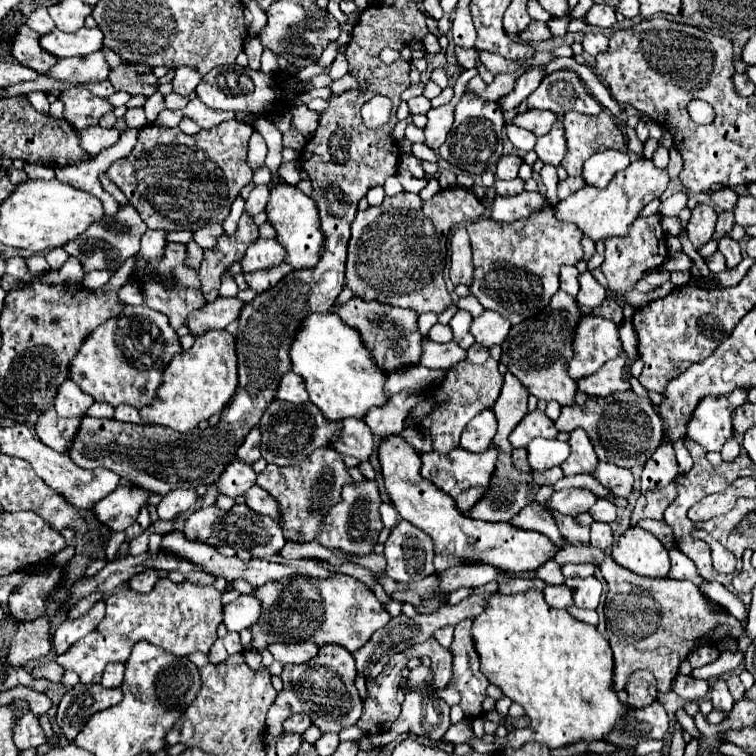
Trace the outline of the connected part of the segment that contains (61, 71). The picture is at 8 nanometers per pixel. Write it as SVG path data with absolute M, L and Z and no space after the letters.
M94 51L90 57L74 57L74 59L60 59L54 69L50 69L52 77L62 81L74 83L92 83L104 81L110 75L110 65L104 59L104 51Z

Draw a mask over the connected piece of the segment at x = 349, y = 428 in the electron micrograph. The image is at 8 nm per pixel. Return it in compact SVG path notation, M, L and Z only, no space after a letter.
M342 421L342 437L334 443L334 449L342 457L354 457L358 461L368 461L374 451L374 435L364 421Z

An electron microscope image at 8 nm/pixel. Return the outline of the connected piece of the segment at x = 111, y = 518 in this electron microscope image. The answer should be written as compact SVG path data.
M118 485L112 493L108 493L108 497L100 499L98 505L94 505L94 513L112 531L124 531L136 521L140 509L148 503L148 499L150 491L142 487Z

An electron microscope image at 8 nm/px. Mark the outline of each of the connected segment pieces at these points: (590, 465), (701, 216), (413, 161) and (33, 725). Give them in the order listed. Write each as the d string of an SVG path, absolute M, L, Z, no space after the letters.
M574 429L570 433L570 457L566 459L566 463L562 463L560 467L564 469L566 475L578 475L578 473L592 473L598 465L598 455L586 435L584 429Z
M696 205L692 209L692 217L688 221L688 239L692 241L694 249L704 247L712 233L714 233L714 225L716 225L716 211L710 205Z
M402 153L398 165L400 165L400 169L410 171L414 177L426 177L426 173L424 173L424 169L422 169L422 165L420 165L420 159L414 157L412 153Z
M24 707L22 709L22 717L18 719L18 727L14 731L14 743L16 747L22 751L22 749L30 749L30 747L40 747L44 745L48 739L46 739L46 733L44 729L40 727L40 721L38 717L28 709Z

